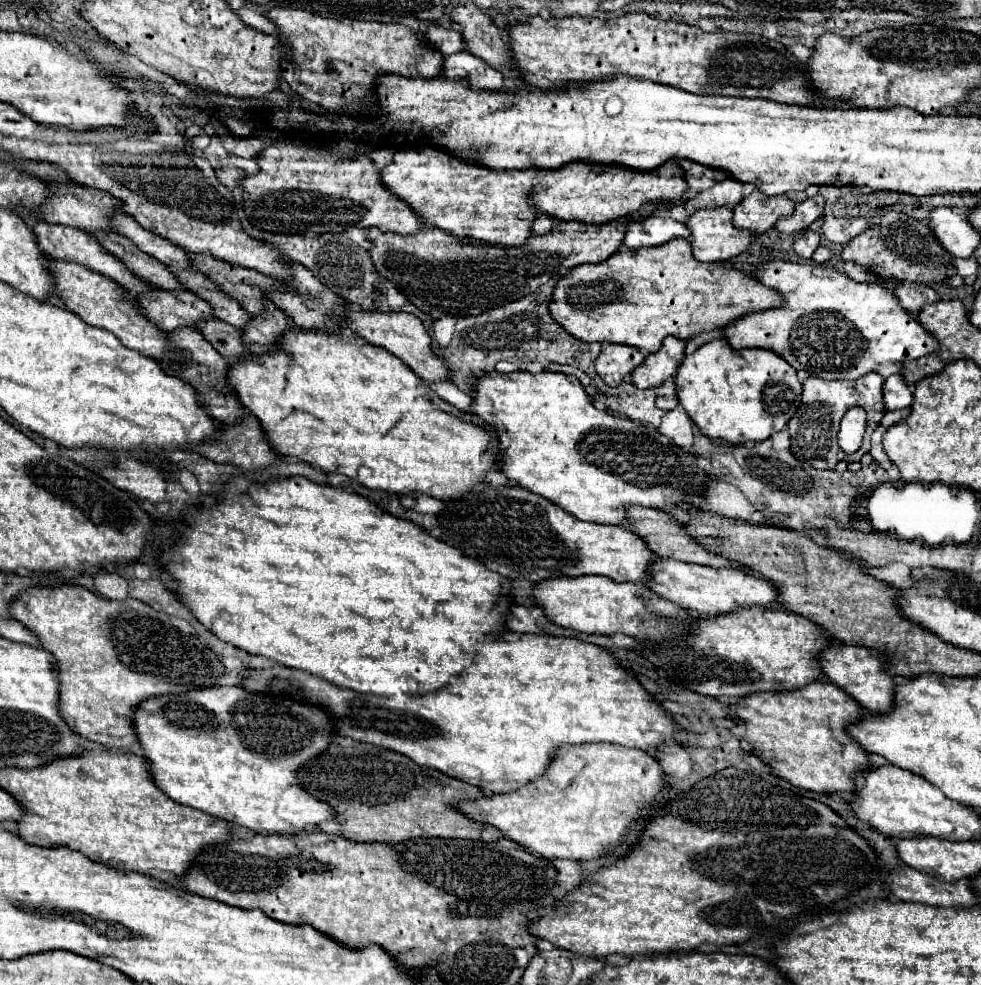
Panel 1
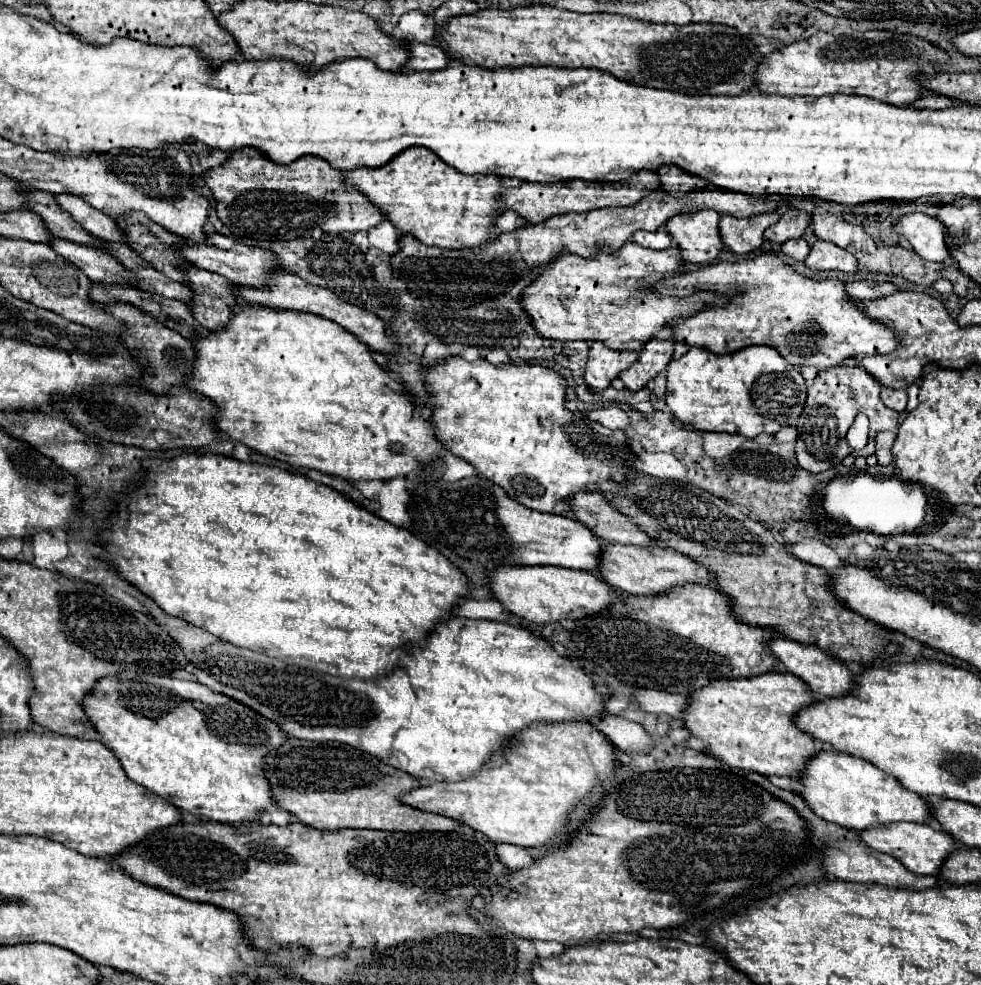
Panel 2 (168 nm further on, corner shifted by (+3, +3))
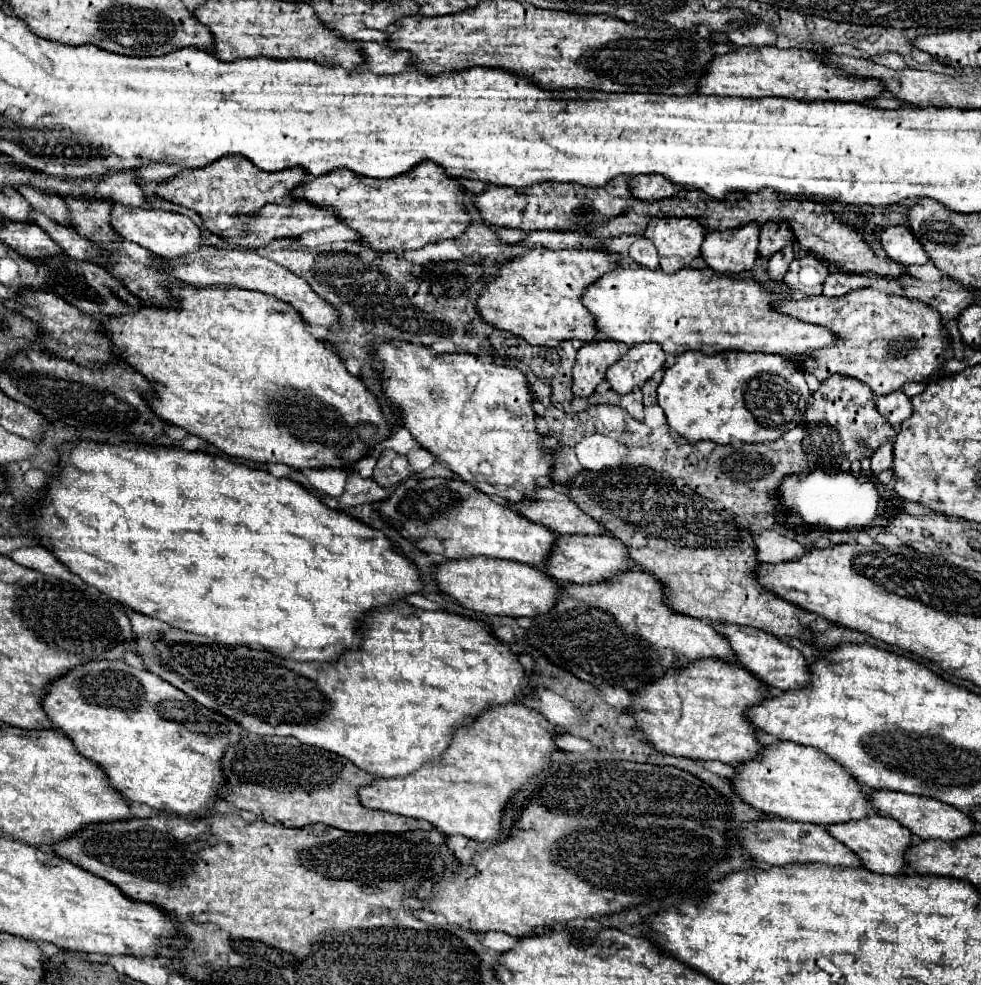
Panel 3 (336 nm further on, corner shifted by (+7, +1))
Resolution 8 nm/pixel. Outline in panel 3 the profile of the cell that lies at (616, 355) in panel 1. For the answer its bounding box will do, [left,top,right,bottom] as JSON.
[572,340,622,396]

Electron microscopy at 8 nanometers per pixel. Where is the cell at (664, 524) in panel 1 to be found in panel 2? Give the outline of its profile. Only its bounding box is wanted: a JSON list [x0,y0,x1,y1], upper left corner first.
[570,492,654,544]

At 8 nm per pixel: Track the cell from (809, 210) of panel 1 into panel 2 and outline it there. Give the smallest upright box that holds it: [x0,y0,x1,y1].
[764,208,810,244]

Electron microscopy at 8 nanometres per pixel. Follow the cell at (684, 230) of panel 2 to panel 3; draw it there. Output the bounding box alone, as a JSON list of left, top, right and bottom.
[646,218,704,274]

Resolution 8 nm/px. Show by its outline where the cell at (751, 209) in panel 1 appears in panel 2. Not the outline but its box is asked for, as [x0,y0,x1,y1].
[720,212,780,254]

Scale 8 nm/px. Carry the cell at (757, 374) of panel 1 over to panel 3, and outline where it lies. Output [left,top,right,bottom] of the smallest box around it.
[658,350,810,444]

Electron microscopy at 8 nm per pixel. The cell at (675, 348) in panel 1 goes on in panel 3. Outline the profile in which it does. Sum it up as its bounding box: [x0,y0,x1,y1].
[606,342,666,394]

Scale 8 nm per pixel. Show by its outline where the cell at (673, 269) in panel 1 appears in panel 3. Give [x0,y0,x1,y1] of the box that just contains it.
[478,248,620,346]

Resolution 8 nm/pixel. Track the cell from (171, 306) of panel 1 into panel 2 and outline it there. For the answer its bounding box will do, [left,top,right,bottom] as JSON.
[48,238,130,284]

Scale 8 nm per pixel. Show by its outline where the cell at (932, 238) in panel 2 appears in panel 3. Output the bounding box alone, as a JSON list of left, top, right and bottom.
[880,226,930,264]

